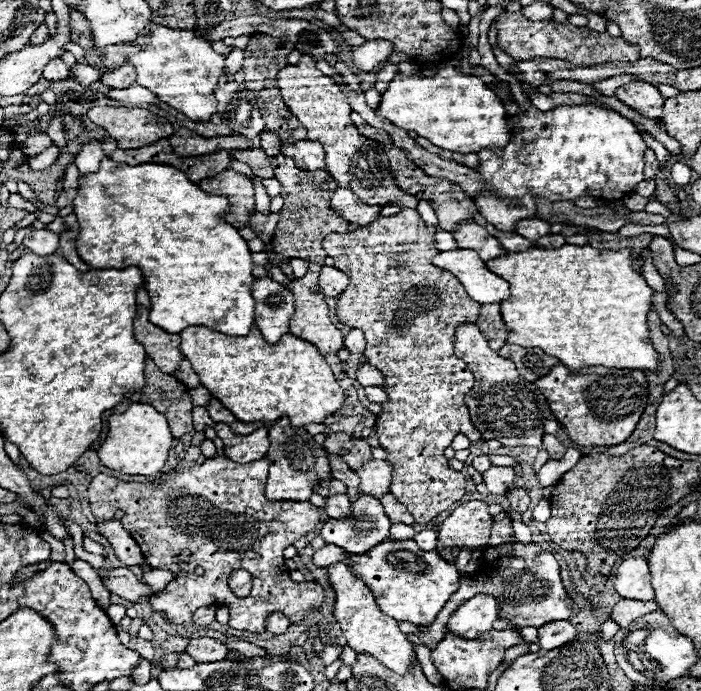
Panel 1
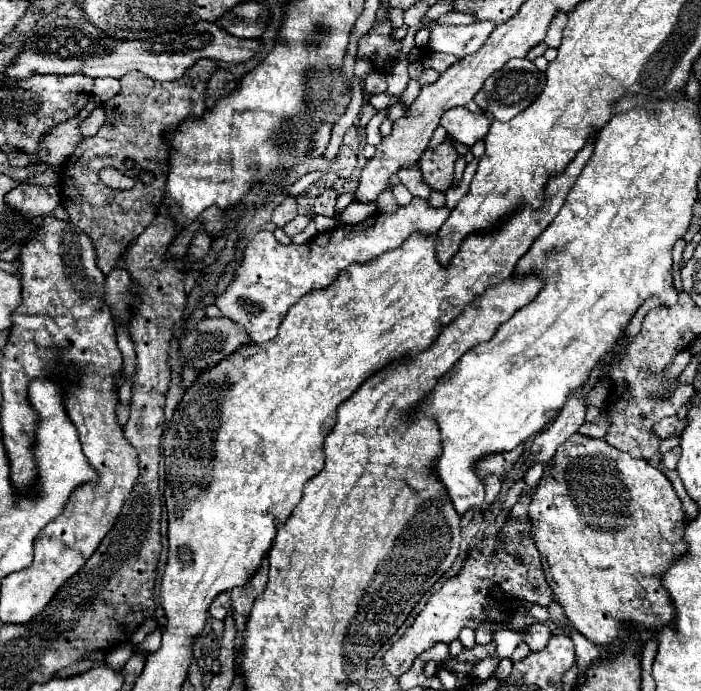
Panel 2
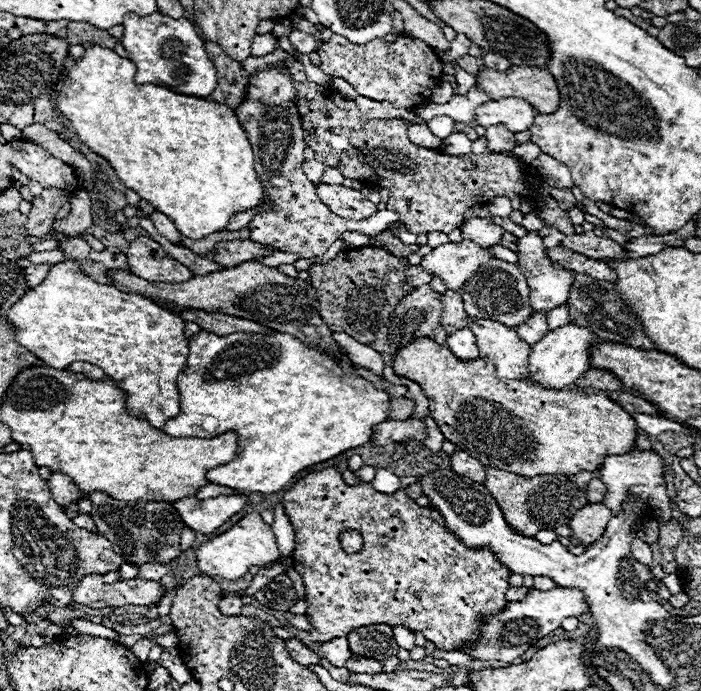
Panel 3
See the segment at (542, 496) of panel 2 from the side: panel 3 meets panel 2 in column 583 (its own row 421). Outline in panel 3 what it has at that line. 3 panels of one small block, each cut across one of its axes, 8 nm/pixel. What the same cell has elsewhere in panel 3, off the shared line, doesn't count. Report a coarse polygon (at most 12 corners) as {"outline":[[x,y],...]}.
{"outline":[[418,338],[392,358],[444,438],[528,478],[634,448],[604,394],[500,380]]}

